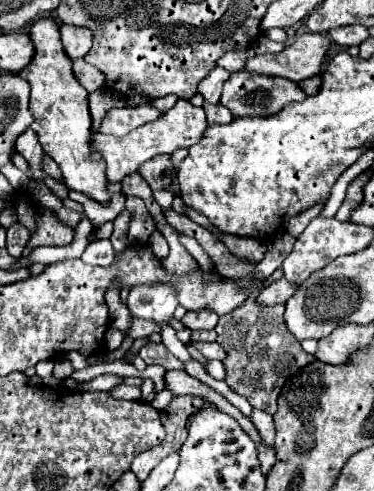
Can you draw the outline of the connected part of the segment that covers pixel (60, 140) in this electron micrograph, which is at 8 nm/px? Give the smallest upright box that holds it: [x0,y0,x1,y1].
[19,19,111,205]

